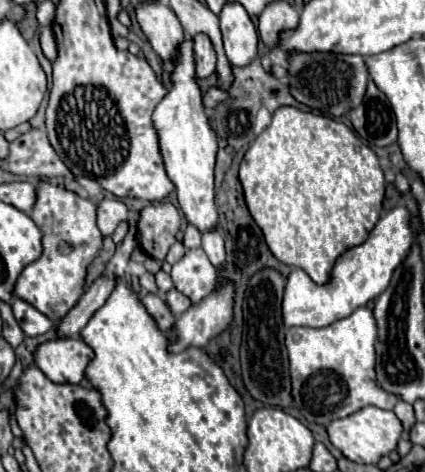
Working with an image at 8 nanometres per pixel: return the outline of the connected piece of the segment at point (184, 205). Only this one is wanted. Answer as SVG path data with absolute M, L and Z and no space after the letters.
M186 39L180 45L180 59L172 73L172 89L158 103L154 115L154 127L160 139L160 151L164 157L166 173L176 185L178 203L184 217L200 233L210 233L220 229L220 219L214 203L214 163L216 163L216 133L212 131L202 105L202 93L194 77L194 55L192 41Z

